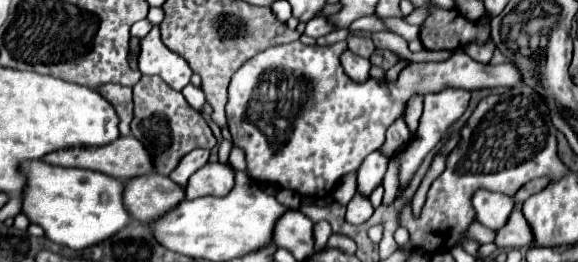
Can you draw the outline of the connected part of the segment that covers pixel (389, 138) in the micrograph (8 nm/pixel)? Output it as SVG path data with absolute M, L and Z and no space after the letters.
M400 116L400 118L390 126L390 130L388 130L388 134L386 134L386 142L384 142L384 146L380 148L380 152L388 154L388 156L394 156L394 154L398 154L398 152L408 144L408 140L410 140L410 130L408 130L408 124L406 124L404 116Z

